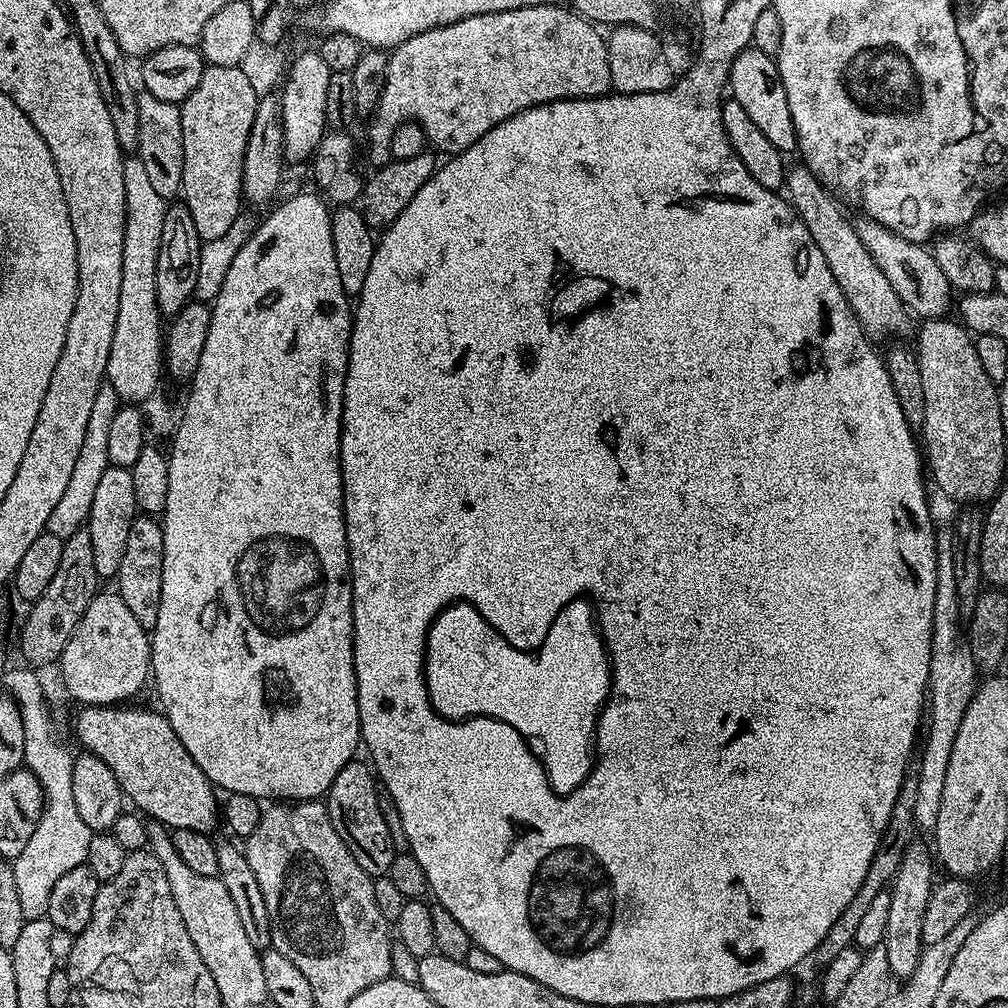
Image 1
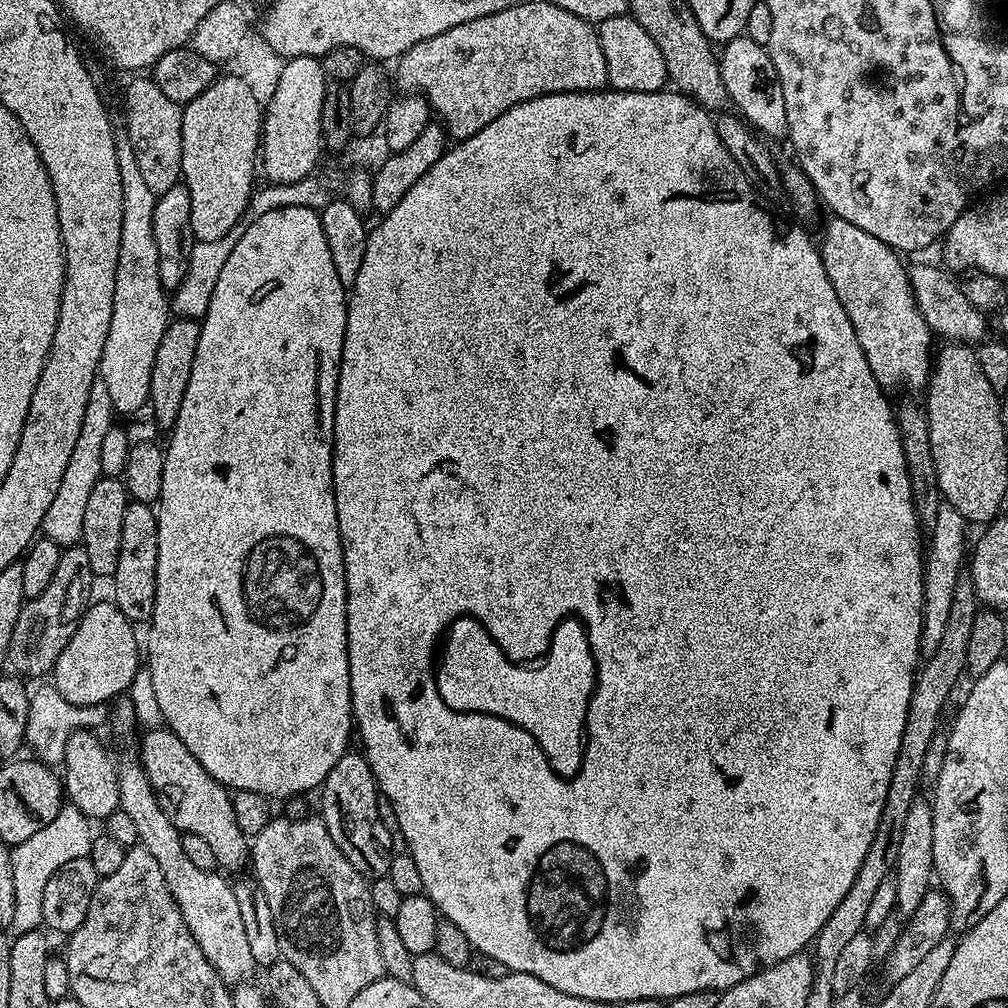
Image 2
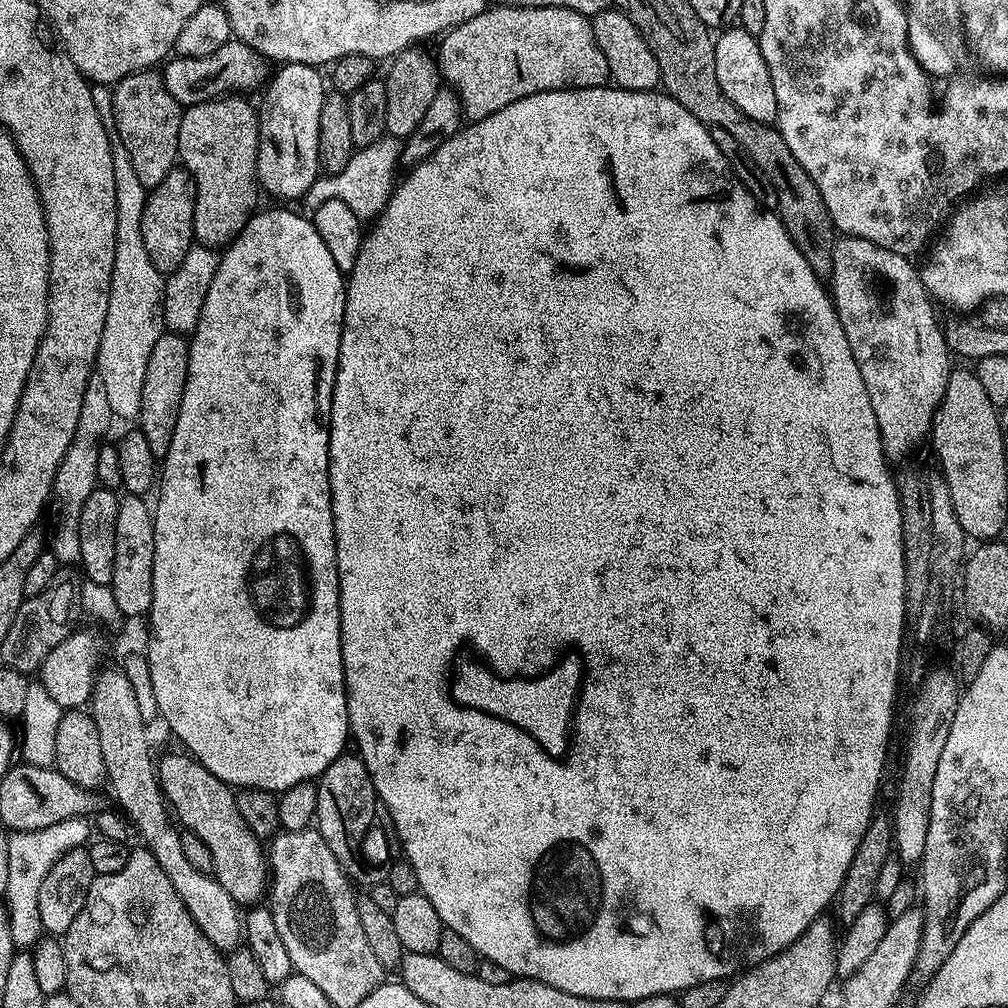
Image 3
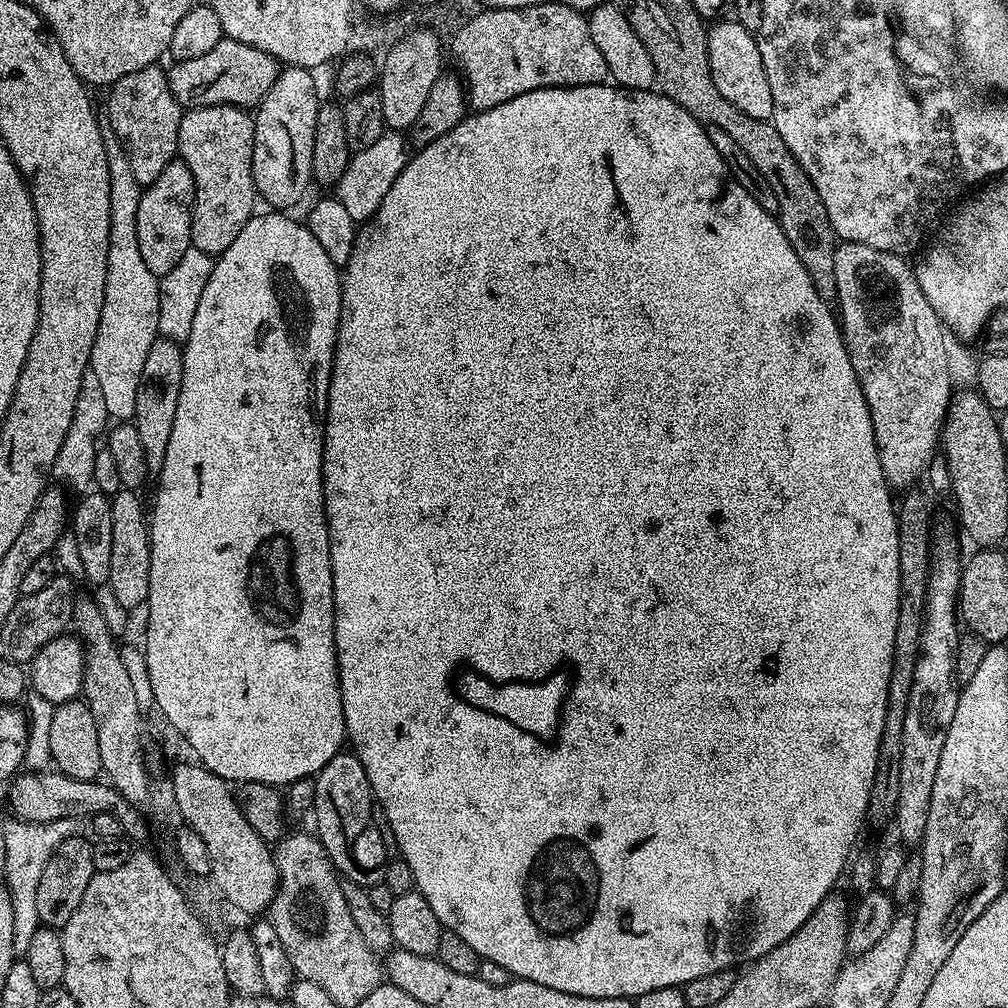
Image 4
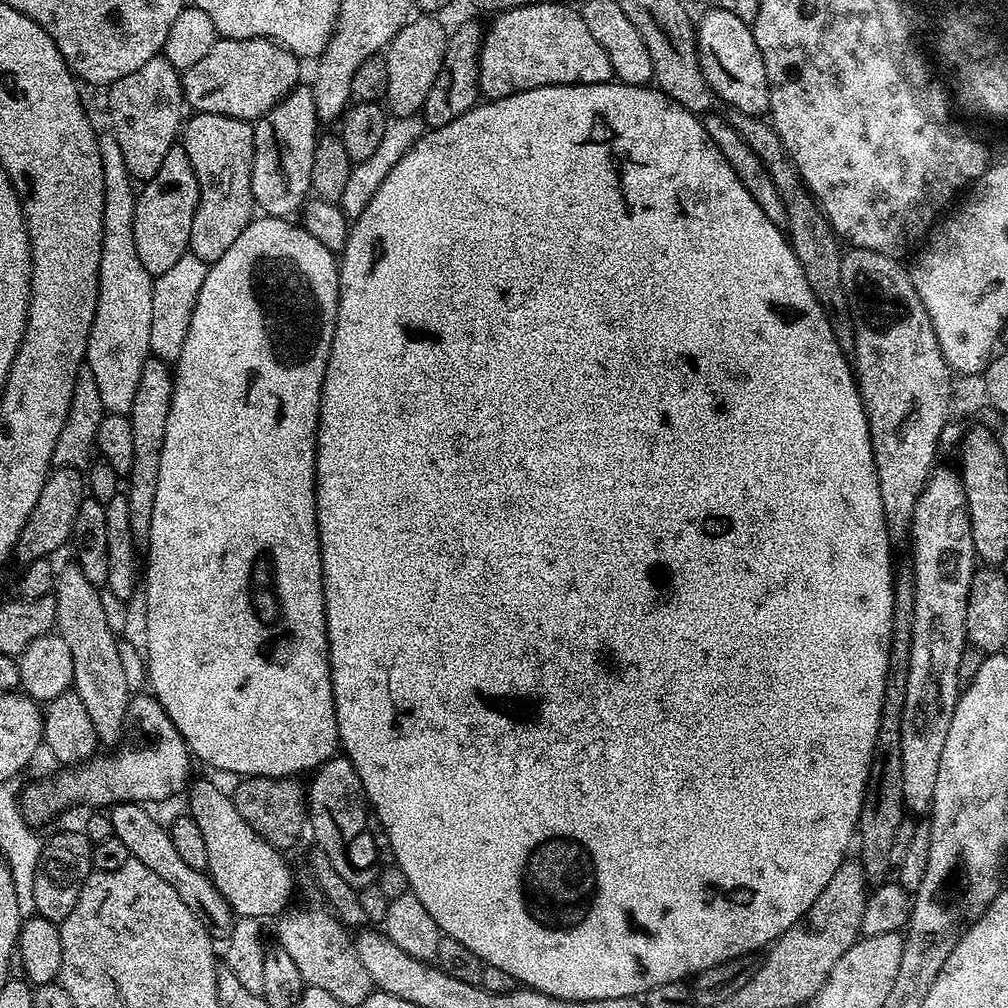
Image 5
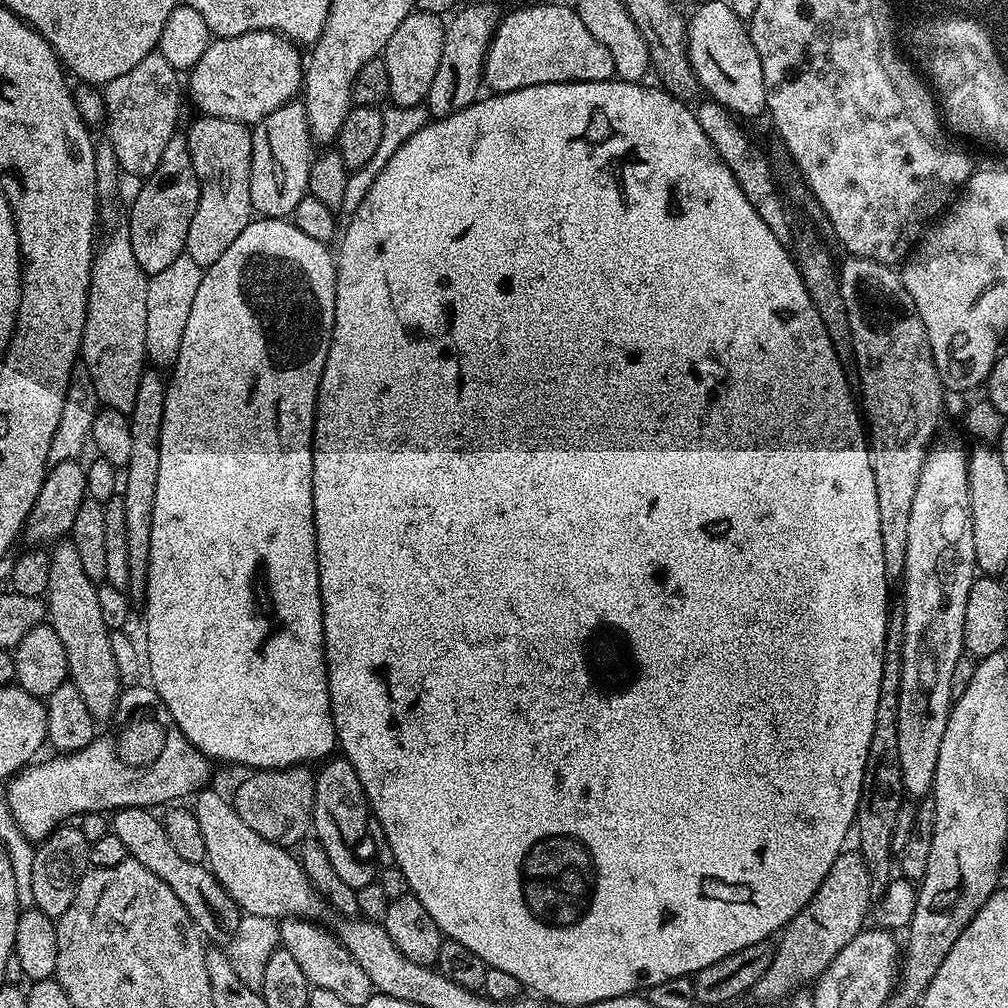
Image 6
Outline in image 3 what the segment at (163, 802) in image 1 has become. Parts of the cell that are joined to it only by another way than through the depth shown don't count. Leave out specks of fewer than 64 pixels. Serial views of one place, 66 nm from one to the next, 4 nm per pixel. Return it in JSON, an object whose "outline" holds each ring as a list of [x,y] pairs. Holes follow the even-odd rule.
{"outline":[[[172,752],[158,760],[160,788],[165,801],[173,817],[210,846],[210,854],[214,858],[212,872],[226,894],[230,894],[237,905],[255,905],[259,901],[256,899],[259,896],[261,899],[266,892],[266,852],[261,837],[255,836],[250,826],[242,822],[242,814],[238,814],[236,805],[236,792],[210,774],[210,770],[191,755],[180,752]]]}

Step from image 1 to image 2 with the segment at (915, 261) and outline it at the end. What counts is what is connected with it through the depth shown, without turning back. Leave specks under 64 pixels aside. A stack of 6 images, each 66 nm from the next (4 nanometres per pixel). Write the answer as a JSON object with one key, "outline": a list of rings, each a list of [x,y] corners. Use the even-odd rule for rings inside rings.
{"outline":[[[916,264],[908,268],[912,296],[918,302],[918,310],[922,310],[922,318],[926,318],[926,326],[930,326],[937,337],[945,336],[945,341],[979,346],[989,339],[989,317],[970,303],[963,287],[957,281],[955,284],[951,278],[953,279],[943,267],[935,268],[932,264]]]}

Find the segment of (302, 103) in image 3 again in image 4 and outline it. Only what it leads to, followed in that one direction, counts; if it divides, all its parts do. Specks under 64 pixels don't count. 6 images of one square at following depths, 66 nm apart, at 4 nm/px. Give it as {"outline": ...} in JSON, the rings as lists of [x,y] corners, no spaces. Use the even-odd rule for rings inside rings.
{"outline":[[[285,67],[274,86],[261,98],[254,112],[254,158],[252,177],[261,201],[276,210],[288,210],[304,196],[313,183],[314,122],[322,97],[316,93],[316,80],[307,68]]]}

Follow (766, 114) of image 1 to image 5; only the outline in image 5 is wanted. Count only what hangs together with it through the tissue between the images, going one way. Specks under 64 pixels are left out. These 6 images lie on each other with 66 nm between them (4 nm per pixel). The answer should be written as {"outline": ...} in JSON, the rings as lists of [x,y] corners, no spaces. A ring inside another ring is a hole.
{"outline":[[[726,6],[712,8],[696,24],[696,57],[700,60],[702,74],[712,87],[713,93],[720,96],[735,111],[751,116],[763,117],[768,112],[770,90],[766,78],[766,66],[754,42],[754,34],[749,24],[742,22],[738,14]]]}

